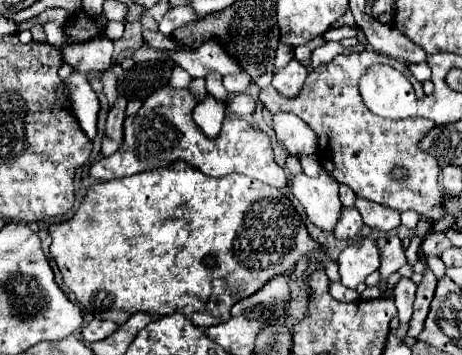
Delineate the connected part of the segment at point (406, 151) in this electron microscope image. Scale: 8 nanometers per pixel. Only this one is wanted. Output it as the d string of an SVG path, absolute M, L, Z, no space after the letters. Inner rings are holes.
M374 51L346 53L336 55L330 63L316 67L308 73L300 97L284 99L276 93L274 87L260 91L260 103L270 111L290 111L298 115L304 123L312 127L318 135L318 155L320 163L338 183L348 185L358 197L396 209L398 213L416 211L430 219L444 217L444 193L438 185L440 165L434 157L418 149L422 133L428 133L434 123L426 117L408 117L400 121L388 121L374 115L362 101L358 91L358 79L366 67L374 63L390 63L388 57L382 57ZM402 167L406 171L406 181L392 177L392 171Z

